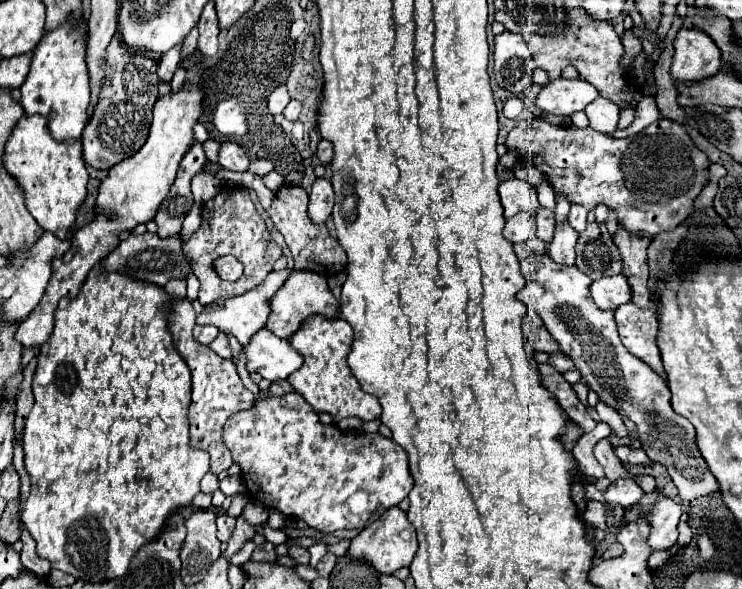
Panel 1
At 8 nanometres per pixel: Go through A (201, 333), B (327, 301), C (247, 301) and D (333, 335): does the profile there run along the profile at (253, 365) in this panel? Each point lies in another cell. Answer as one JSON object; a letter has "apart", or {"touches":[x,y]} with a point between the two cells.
{"A":"apart","B":{"touches":[275,334]},"C":{"touches":[253,334]},"D":{"touches":[299,354]}}

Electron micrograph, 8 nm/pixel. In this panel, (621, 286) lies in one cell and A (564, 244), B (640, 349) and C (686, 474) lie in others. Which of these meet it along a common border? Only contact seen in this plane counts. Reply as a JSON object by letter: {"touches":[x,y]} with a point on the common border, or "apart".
{"A":"apart","B":{"touches":[621,305]},"C":{"touches":[595,302]}}

